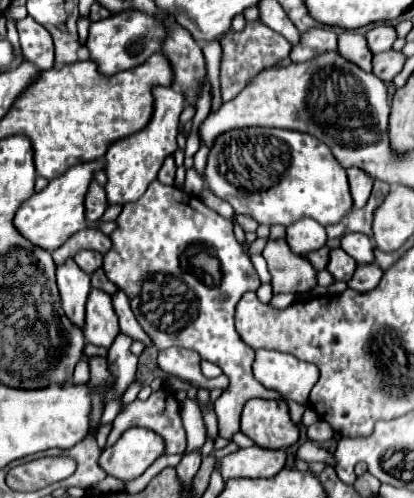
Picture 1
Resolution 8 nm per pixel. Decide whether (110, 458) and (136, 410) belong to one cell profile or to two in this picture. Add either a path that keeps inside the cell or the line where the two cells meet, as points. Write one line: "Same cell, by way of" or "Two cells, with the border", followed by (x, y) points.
Two cells, with the border (108, 446), (112, 447), (119, 440), (119, 437), (121, 437), (121, 435), (123, 435), (123, 433), (127, 429), (139, 427)

